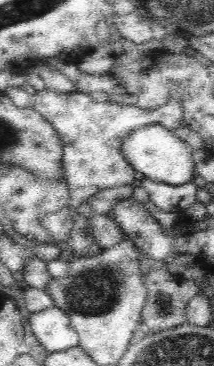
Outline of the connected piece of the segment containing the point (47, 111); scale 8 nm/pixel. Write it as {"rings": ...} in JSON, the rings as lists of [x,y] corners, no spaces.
{"rings":[[[45,88],[32,95],[32,108],[55,129],[62,143],[62,175],[70,195],[66,207],[78,208],[103,189],[117,185],[132,185],[135,170],[122,154],[122,143],[129,133],[147,125],[161,123],[171,131],[184,121],[179,96],[155,109],[141,109],[117,102],[97,102],[89,94],[73,90],[59,93]]]}

